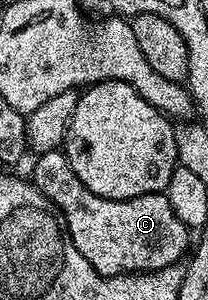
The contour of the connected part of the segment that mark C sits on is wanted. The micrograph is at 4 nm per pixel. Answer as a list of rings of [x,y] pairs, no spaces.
[[[64,151],[43,152],[36,159],[31,183],[56,206],[71,242],[75,242],[75,250],[99,274],[124,276],[127,272],[154,272],[178,263],[180,256],[186,255],[191,244],[190,229],[175,218],[175,210],[171,210],[171,202],[164,194],[152,192],[130,200],[103,198],[79,182],[79,174],[71,170]]]

